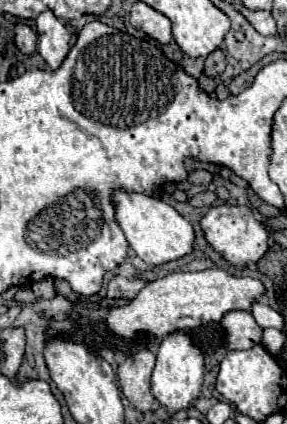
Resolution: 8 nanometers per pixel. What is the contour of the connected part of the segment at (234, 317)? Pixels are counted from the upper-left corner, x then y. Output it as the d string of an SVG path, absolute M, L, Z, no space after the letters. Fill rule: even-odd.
M248 311L226 313L220 325L224 325L224 343L228 349L250 349L262 343L262 329Z

